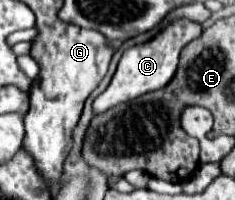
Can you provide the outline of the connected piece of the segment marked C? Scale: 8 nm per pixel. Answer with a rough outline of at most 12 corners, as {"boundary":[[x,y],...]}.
{"boundary":[[175,20],[127,48],[93,102],[101,114],[163,88],[201,26]]}

